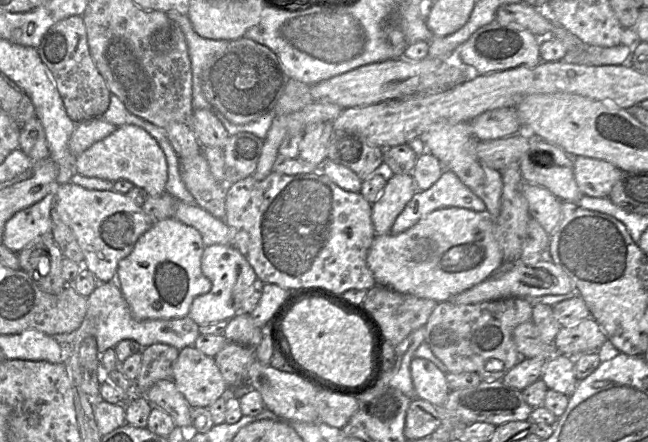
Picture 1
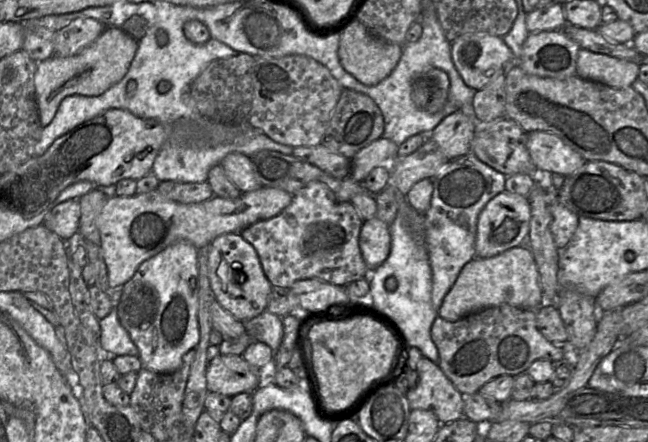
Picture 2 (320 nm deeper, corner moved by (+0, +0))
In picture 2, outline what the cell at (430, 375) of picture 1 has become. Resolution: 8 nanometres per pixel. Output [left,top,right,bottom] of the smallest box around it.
[406,356,465,425]

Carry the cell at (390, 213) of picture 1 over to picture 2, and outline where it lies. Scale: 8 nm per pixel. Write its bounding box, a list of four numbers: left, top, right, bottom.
[359,216,391,271]

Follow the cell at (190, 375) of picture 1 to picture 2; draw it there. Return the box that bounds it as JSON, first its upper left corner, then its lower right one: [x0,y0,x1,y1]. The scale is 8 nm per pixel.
[206,354,260,397]

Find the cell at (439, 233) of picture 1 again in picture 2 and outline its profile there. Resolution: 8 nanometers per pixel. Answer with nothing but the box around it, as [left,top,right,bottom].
[475,190,530,258]

